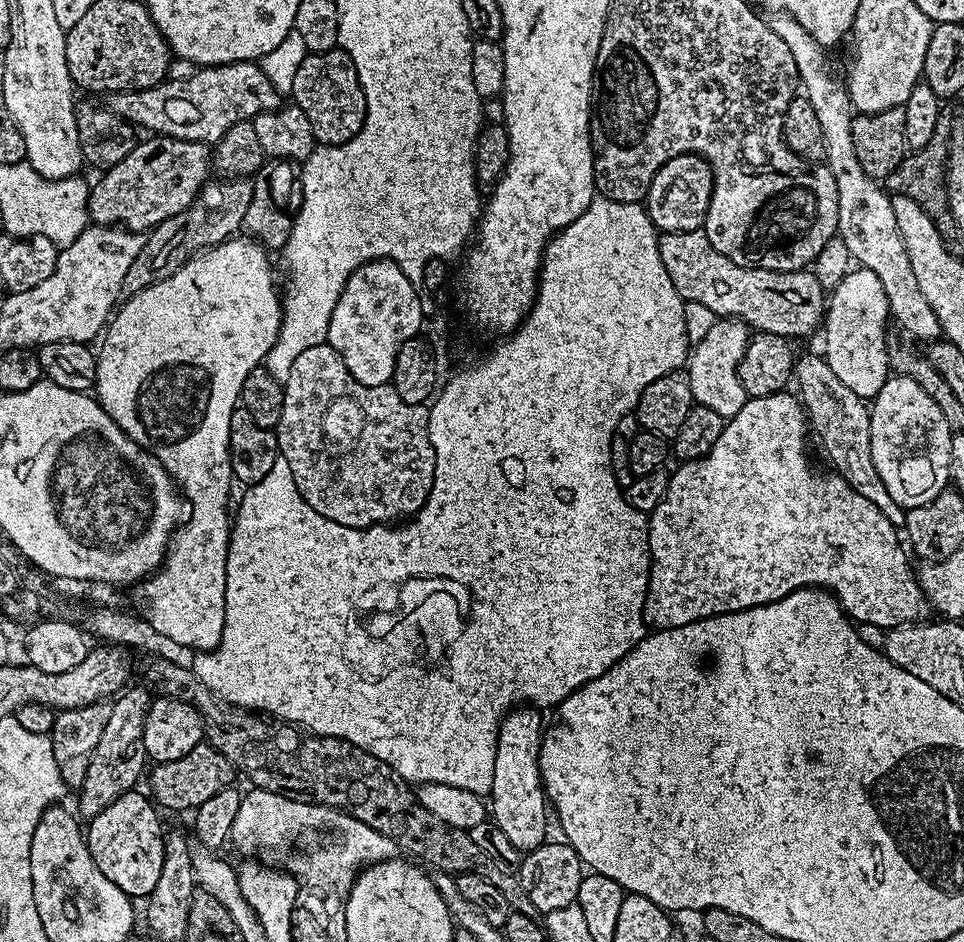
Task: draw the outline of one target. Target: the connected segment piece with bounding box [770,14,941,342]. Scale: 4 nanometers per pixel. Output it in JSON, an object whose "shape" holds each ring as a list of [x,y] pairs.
{"shape":[[[776,14],[771,17],[770,23],[774,34],[778,34],[778,38],[790,46],[799,87],[804,87],[801,88],[803,95],[808,97],[810,106],[814,106],[814,114],[818,114],[818,122],[822,125],[824,160],[838,186],[839,239],[843,240],[849,257],[859,267],[878,274],[878,282],[882,282],[882,290],[886,290],[891,319],[895,323],[897,320],[910,335],[917,336],[923,342],[937,339],[941,335],[940,323],[930,302],[926,302],[926,294],[922,294],[922,286],[918,286],[918,278],[914,278],[908,251],[898,230],[892,196],[868,175],[858,160],[854,134],[851,133],[854,109],[847,87],[841,77],[840,80],[836,77],[824,45],[819,44],[793,16]]]}

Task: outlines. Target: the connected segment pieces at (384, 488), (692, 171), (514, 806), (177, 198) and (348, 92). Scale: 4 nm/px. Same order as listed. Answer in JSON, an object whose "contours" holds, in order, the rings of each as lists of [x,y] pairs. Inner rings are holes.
{"contours":[[[[326,342],[318,346],[310,346],[310,350],[305,350],[301,356],[295,360],[294,366],[290,370],[290,378],[283,380],[284,401],[282,402],[282,418],[278,418],[275,426],[276,446],[279,455],[288,463],[287,475],[298,486],[302,498],[307,504],[312,506],[322,518],[330,518],[342,526],[351,528],[369,528],[371,524],[383,524],[385,522],[400,522],[405,518],[415,516],[416,511],[428,501],[430,490],[434,486],[434,474],[436,473],[436,459],[434,458],[434,446],[430,442],[428,433],[428,408],[422,404],[411,404],[402,402],[398,394],[392,389],[391,383],[382,386],[362,386],[346,370],[346,362],[337,352]]],[[[684,152],[678,158],[670,158],[670,162],[661,166],[650,182],[646,197],[648,216],[652,225],[661,233],[695,232],[703,229],[711,204],[714,204],[712,167],[707,160],[693,152]]],[[[517,706],[500,721],[494,754],[494,786],[490,793],[490,820],[506,834],[506,839],[522,854],[536,849],[549,839],[550,805],[540,777],[540,741],[546,723],[541,709]]],[[[152,134],[149,140],[141,139],[122,162],[107,169],[97,184],[91,185],[88,193],[88,214],[91,223],[96,226],[123,226],[129,232],[147,233],[161,224],[166,218],[174,218],[182,210],[189,208],[196,201],[196,195],[209,183],[208,171],[213,171],[213,153],[209,145],[193,140],[179,140],[173,136]]],[[[339,46],[324,53],[307,53],[305,60],[298,67],[298,74],[294,77],[290,96],[302,110],[302,114],[306,114],[306,118],[310,118],[310,126],[314,130],[317,145],[344,144],[362,130],[366,118],[366,98],[362,86],[358,82],[354,62],[350,62],[350,54],[346,54],[344,49]]]]}

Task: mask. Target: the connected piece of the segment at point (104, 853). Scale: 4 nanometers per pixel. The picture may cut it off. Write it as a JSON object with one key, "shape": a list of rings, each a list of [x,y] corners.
{"shape":[[[140,790],[128,791],[86,824],[86,839],[94,866],[98,866],[118,890],[133,898],[147,898],[152,893],[158,874],[162,874],[164,857],[166,832],[160,829],[161,813],[145,793],[144,796]]]}

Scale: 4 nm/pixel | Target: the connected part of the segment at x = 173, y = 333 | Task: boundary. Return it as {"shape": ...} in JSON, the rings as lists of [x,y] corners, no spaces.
{"shape":[[[233,238],[227,240],[224,244],[220,244],[216,248],[209,248],[208,251],[200,253],[198,256],[192,257],[191,260],[186,262],[186,266],[182,266],[172,276],[168,276],[165,280],[159,280],[158,283],[152,284],[148,288],[143,288],[141,292],[129,295],[127,299],[123,301],[115,309],[114,315],[111,317],[110,323],[107,325],[106,331],[103,333],[102,339],[99,341],[100,348],[98,347],[98,355],[96,358],[96,386],[94,389],[94,395],[97,400],[100,401],[100,405],[106,410],[106,414],[110,414],[110,418],[114,418],[114,422],[118,422],[120,429],[125,432],[130,439],[133,440],[138,446],[142,446],[147,450],[151,456],[158,458],[158,462],[164,465],[164,469],[168,471],[172,479],[176,481],[177,489],[182,493],[183,499],[186,501],[192,509],[187,509],[186,519],[177,527],[176,531],[172,533],[172,539],[168,542],[168,550],[164,553],[164,563],[152,573],[151,576],[139,581],[131,589],[132,592],[132,604],[139,617],[144,619],[146,622],[154,626],[155,630],[158,630],[161,634],[166,634],[169,638],[174,638],[175,641],[182,643],[185,646],[190,646],[195,650],[202,652],[211,652],[212,649],[218,646],[218,642],[222,638],[222,626],[226,622],[226,590],[228,589],[228,537],[230,535],[230,504],[228,508],[228,495],[232,492],[232,484],[234,485],[234,477],[232,475],[232,463],[230,462],[230,414],[234,414],[234,410],[240,404],[240,390],[242,388],[242,382],[246,382],[246,374],[250,374],[250,370],[261,367],[264,363],[264,359],[268,356],[270,346],[274,346],[274,342],[278,338],[278,330],[280,329],[280,314],[282,311],[282,296],[278,291],[278,284],[276,288],[276,280],[272,277],[272,264],[268,261],[269,253],[265,251],[263,247],[257,241],[251,238]]]}

